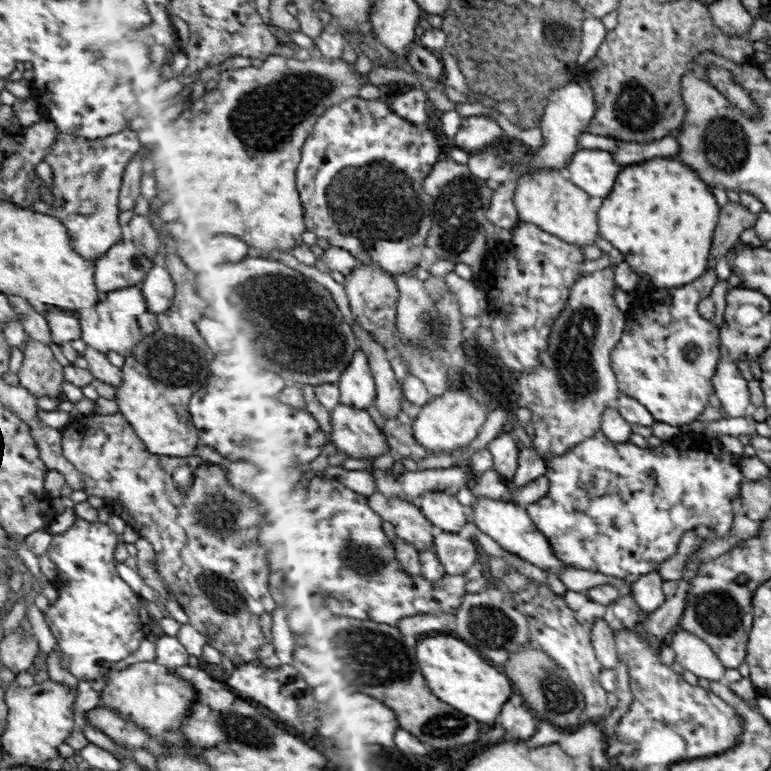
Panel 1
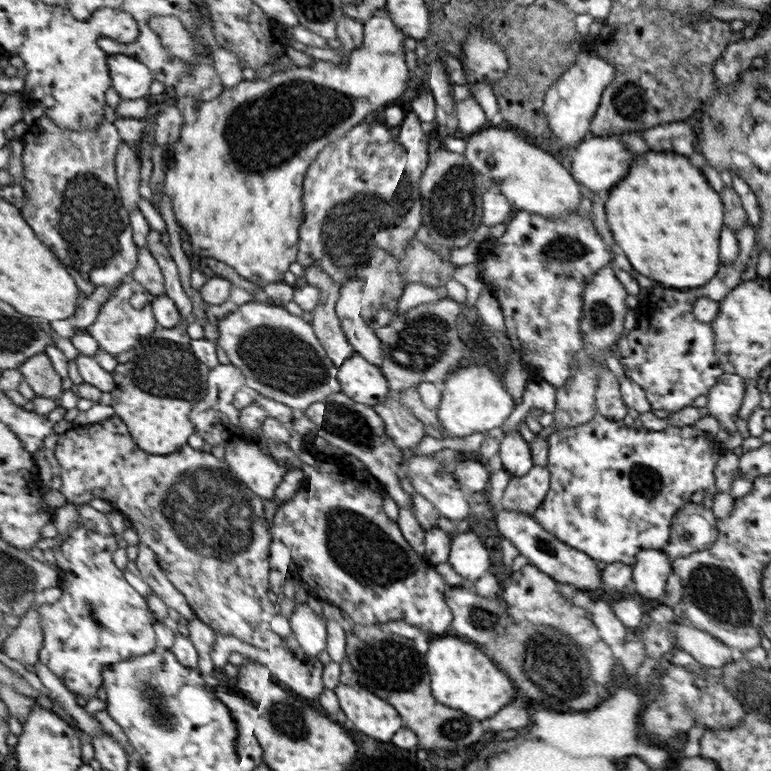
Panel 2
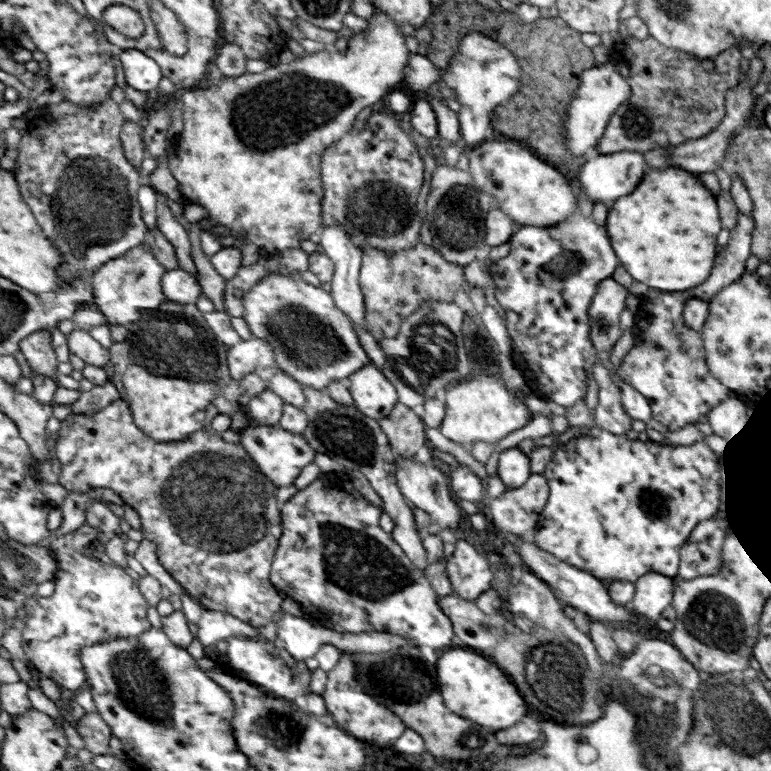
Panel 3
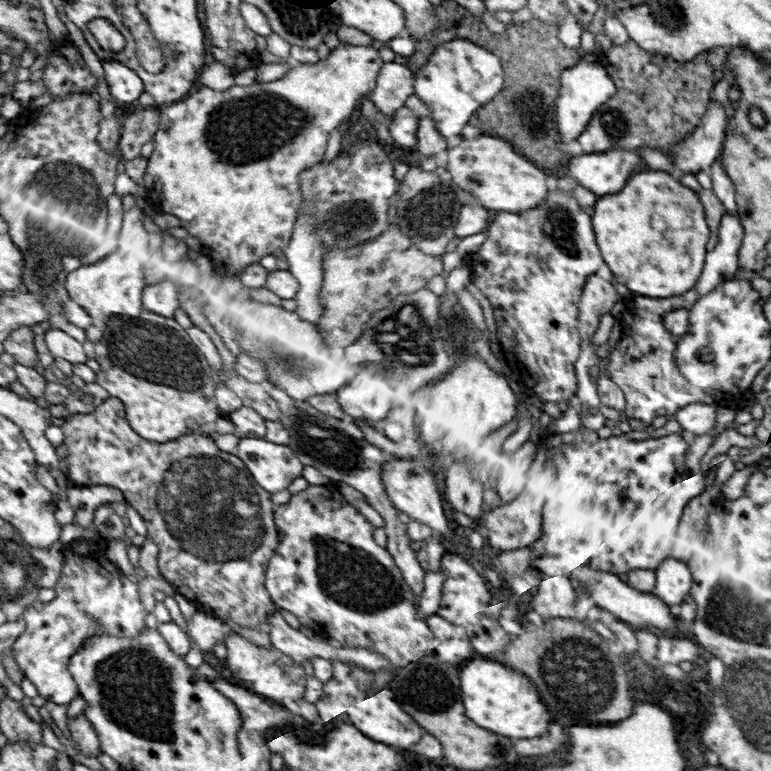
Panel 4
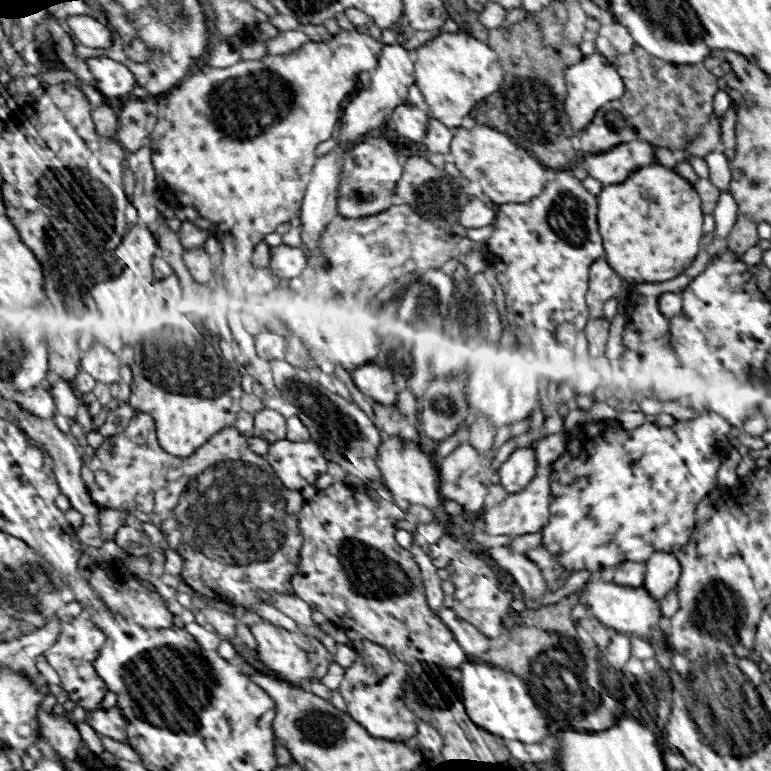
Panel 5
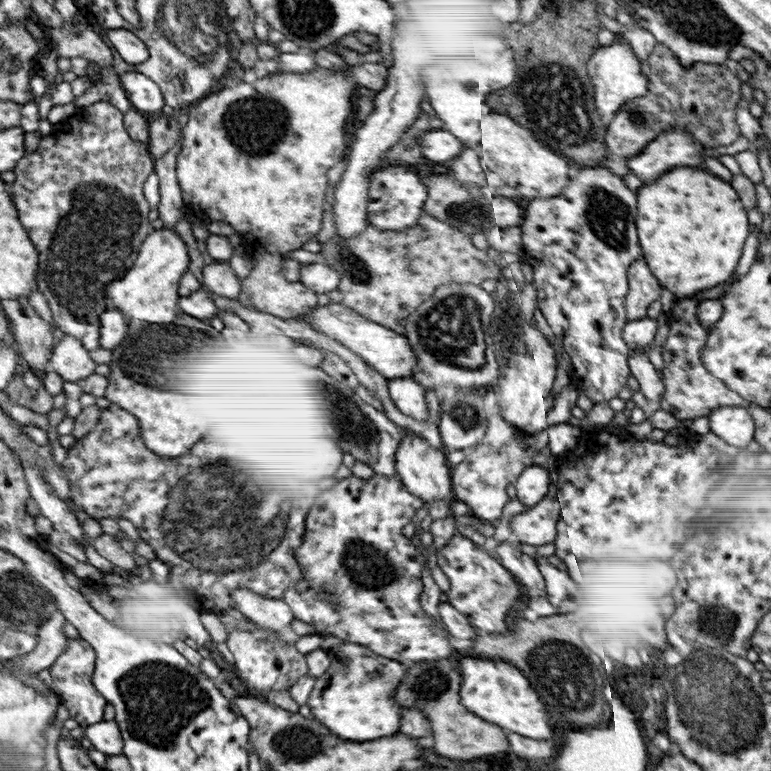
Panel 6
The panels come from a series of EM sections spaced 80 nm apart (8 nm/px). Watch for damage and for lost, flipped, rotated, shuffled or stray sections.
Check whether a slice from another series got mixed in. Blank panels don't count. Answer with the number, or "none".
none

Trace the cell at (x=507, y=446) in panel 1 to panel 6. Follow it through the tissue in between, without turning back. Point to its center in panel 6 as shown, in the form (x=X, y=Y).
(x=533, y=483)

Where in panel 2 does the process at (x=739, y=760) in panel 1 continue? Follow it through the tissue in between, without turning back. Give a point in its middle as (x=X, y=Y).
(x=753, y=754)

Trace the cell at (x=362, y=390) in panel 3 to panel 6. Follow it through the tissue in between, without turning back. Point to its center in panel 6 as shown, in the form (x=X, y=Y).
(x=409, y=395)

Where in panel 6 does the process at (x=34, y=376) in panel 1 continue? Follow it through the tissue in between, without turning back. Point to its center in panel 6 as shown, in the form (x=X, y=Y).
(x=37, y=340)

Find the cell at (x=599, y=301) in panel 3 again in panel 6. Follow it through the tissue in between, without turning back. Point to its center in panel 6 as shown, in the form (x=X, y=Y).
(x=643, y=288)

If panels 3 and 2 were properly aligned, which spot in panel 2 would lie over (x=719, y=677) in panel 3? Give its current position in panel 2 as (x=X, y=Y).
(x=735, y=652)

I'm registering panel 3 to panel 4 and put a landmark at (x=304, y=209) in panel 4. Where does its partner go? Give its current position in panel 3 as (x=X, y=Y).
(x=337, y=192)

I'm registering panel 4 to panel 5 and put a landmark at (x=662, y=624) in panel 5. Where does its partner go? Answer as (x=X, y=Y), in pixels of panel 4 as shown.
(x=687, y=625)

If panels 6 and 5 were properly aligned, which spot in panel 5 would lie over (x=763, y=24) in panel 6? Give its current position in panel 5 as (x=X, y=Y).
(x=742, y=27)

